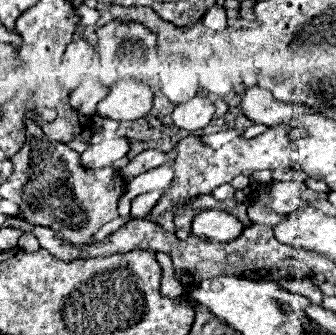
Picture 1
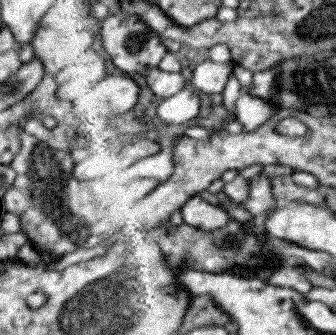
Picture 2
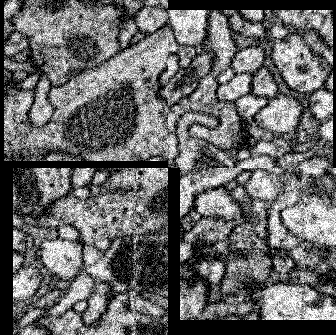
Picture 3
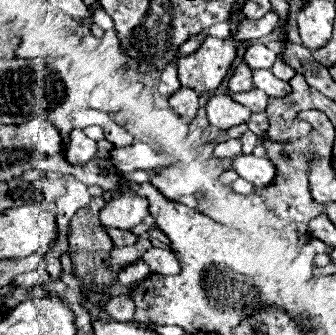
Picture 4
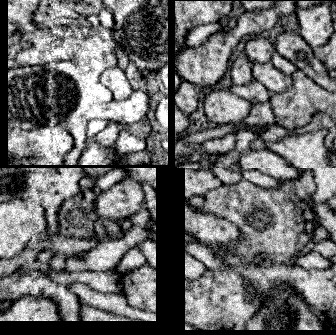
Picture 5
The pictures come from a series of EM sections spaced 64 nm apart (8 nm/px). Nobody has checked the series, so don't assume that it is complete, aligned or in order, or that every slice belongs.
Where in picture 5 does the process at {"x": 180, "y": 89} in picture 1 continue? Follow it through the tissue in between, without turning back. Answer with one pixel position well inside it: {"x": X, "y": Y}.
{"x": 185, "y": 97}

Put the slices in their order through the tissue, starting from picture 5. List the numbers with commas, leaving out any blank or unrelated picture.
5, 4, 3, 2, 1

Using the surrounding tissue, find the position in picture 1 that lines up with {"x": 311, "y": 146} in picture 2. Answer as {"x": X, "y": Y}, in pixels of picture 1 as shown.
{"x": 321, "y": 154}

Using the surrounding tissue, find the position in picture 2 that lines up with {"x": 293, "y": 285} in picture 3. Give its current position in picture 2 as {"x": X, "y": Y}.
{"x": 278, "y": 292}

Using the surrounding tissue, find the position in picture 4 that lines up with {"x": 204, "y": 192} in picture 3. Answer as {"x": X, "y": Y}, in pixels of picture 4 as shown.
{"x": 137, "y": 202}

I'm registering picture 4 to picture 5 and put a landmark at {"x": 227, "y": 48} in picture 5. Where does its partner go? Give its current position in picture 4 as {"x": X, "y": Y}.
{"x": 226, "y": 54}

